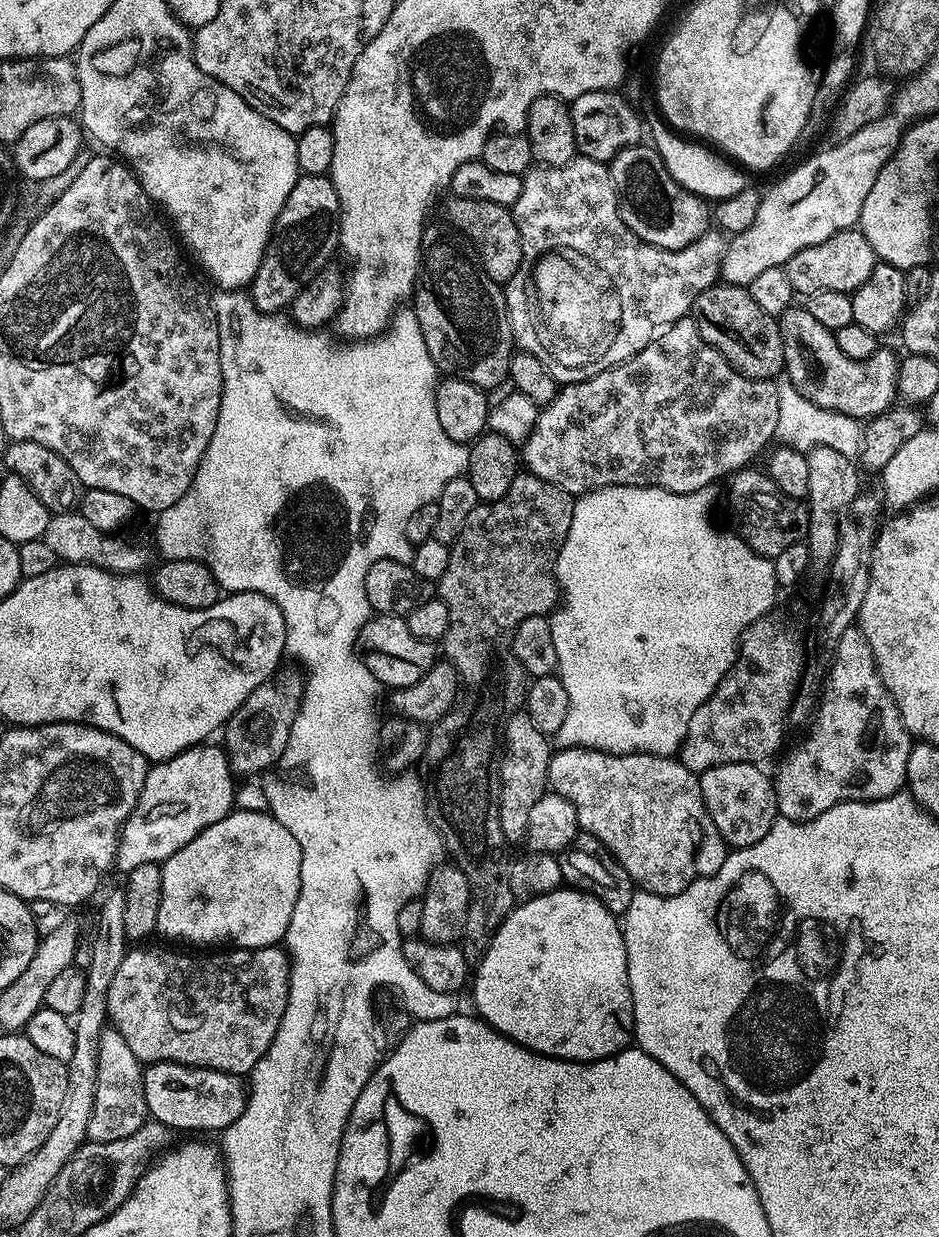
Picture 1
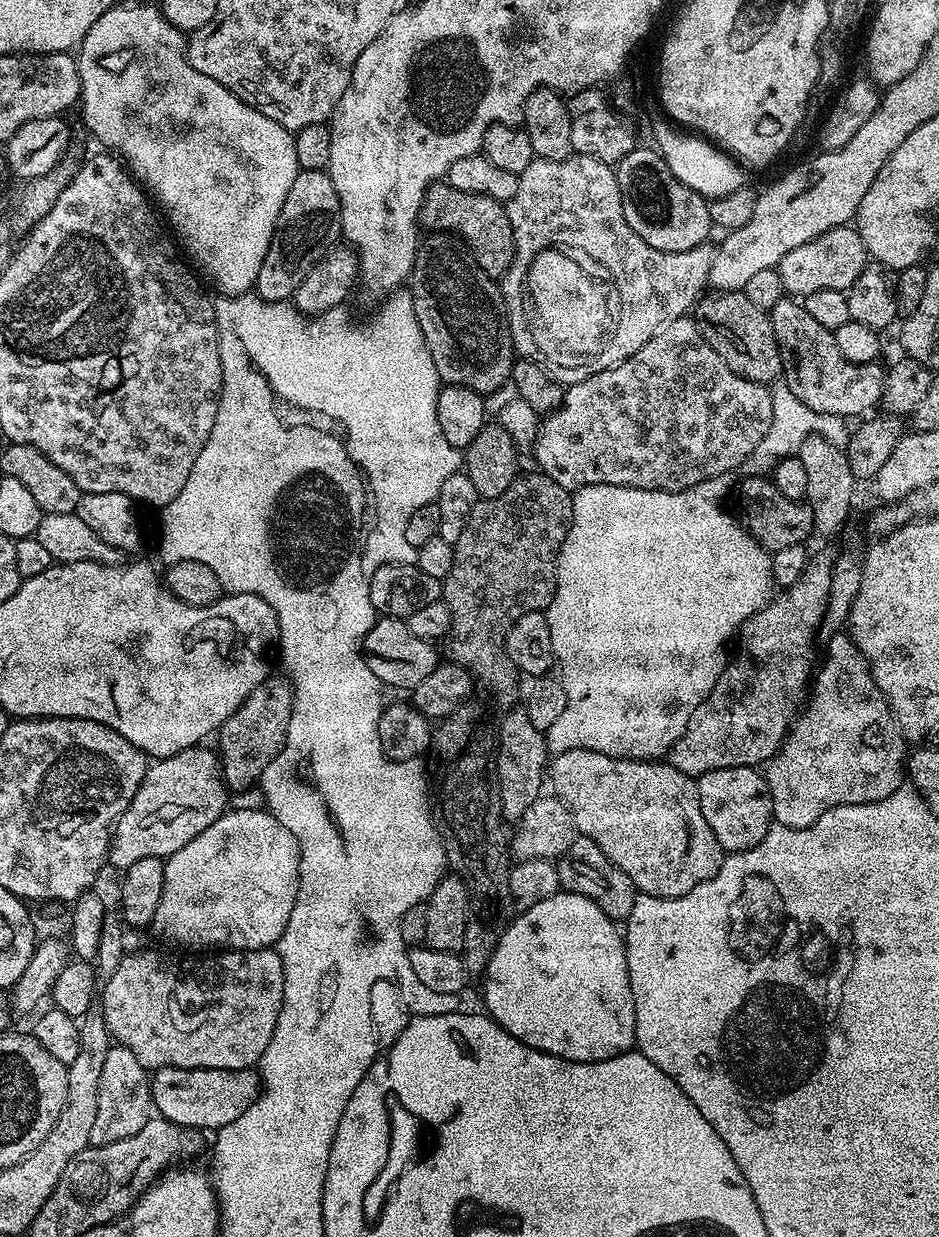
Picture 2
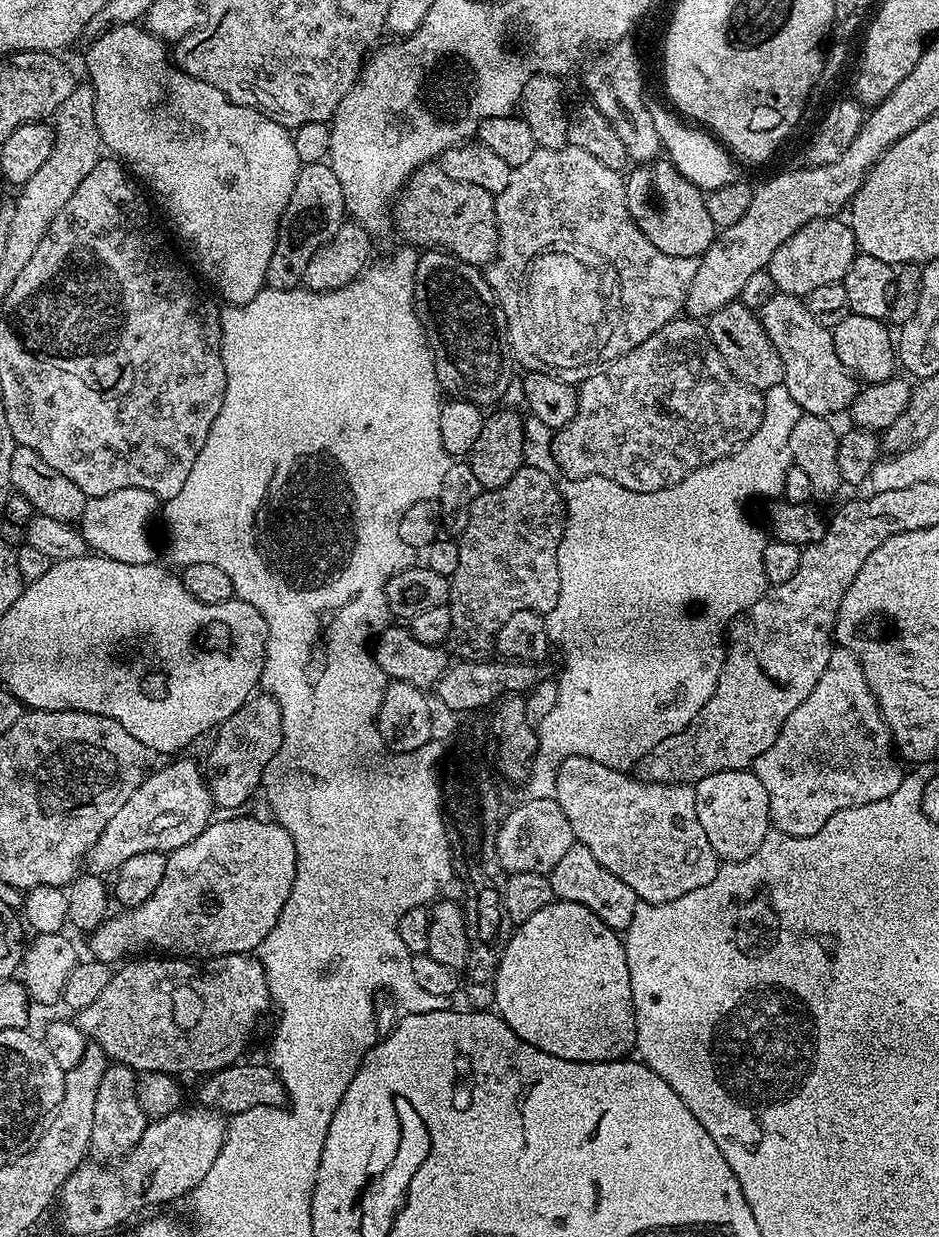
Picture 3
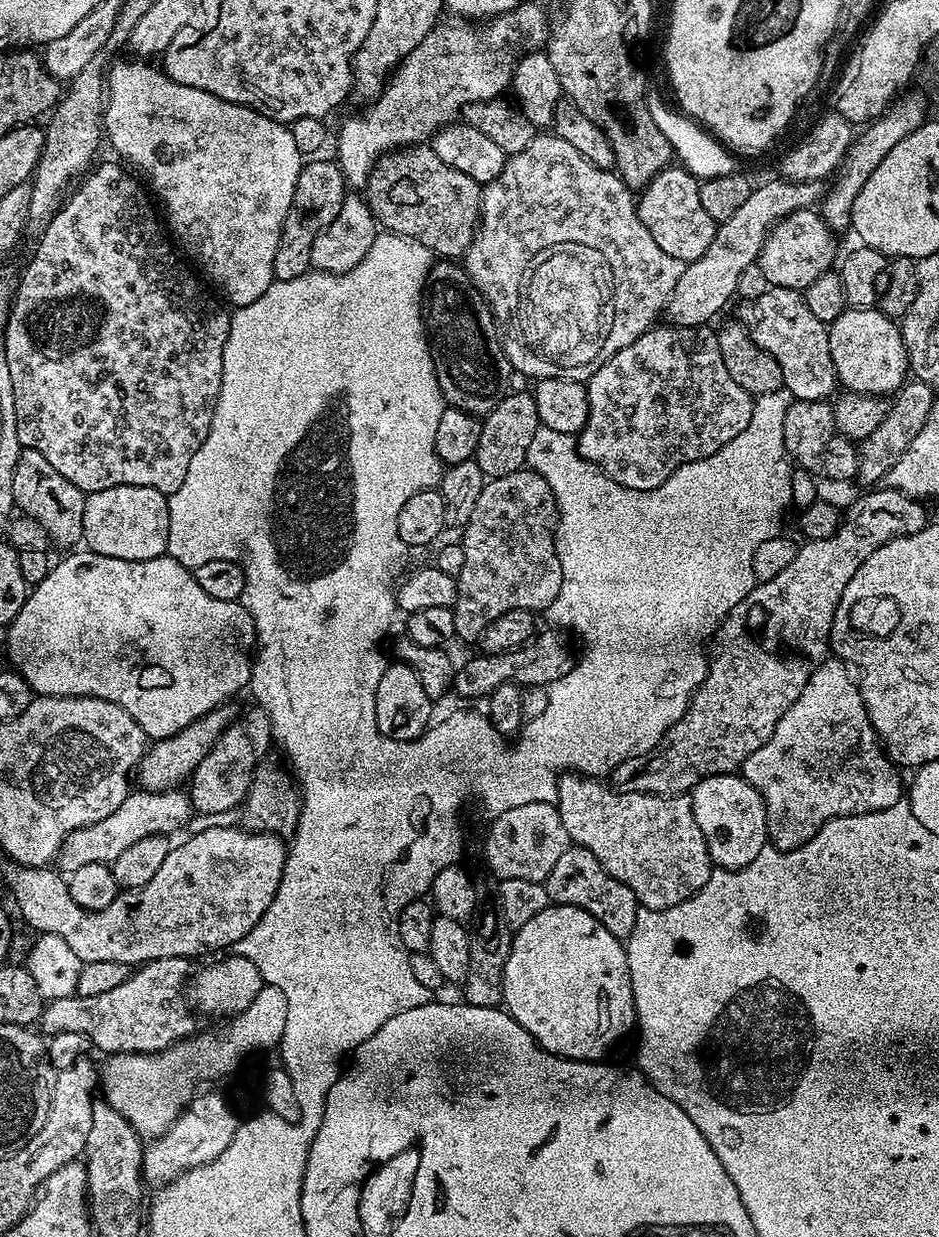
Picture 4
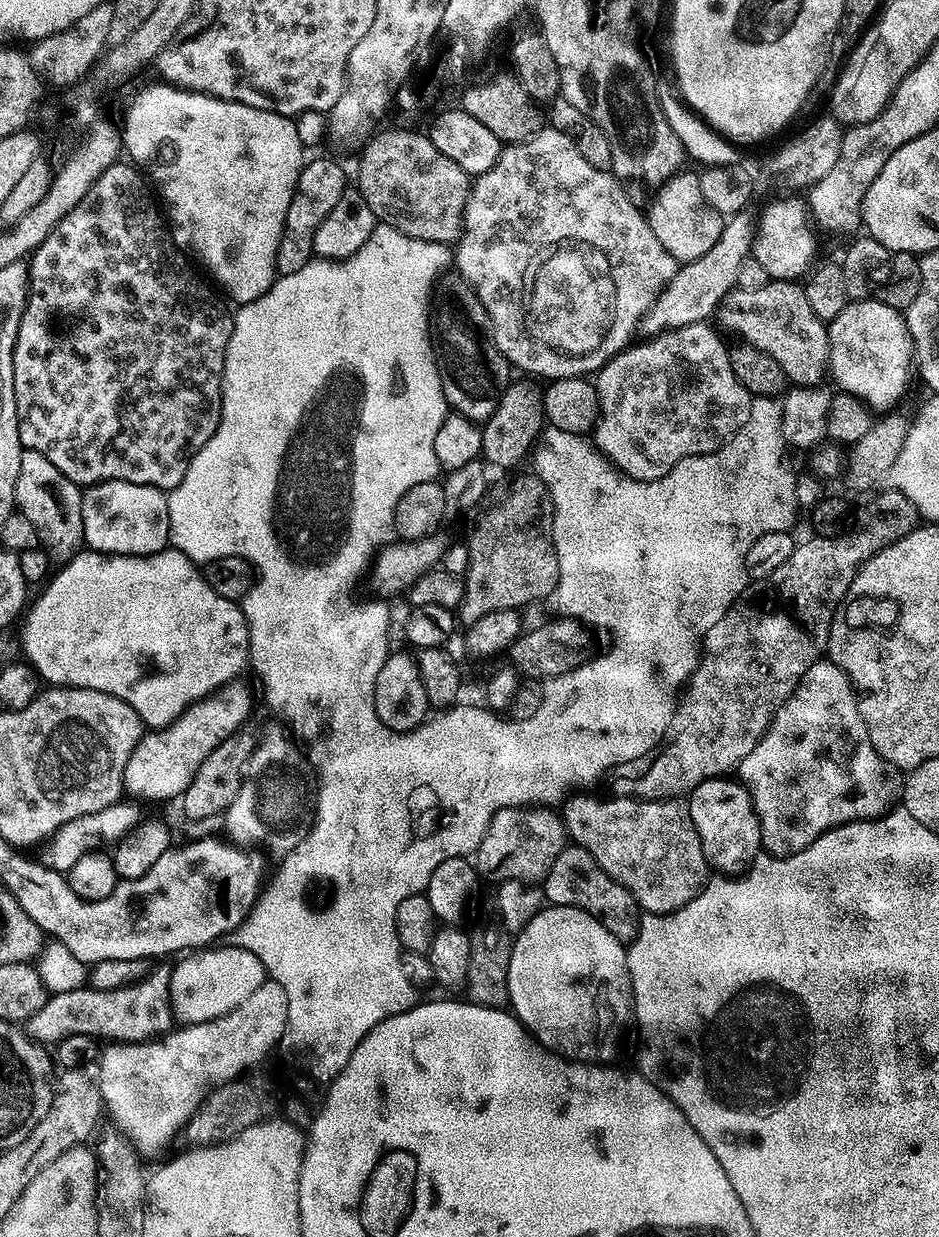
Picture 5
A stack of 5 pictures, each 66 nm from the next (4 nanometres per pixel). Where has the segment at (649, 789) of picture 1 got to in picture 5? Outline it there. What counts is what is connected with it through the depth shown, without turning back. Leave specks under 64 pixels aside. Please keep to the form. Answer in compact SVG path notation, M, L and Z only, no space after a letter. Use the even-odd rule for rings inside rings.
M572 794L562 805L562 819L571 843L584 848L626 890L648 914L671 914L689 904L710 880L708 859L700 845L694 822L683 799L633 800L627 796L595 800L588 794Z

